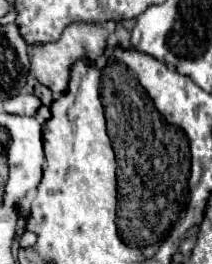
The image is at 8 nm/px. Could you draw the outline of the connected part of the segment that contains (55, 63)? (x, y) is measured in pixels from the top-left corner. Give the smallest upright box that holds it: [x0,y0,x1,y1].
[29,21,115,95]

